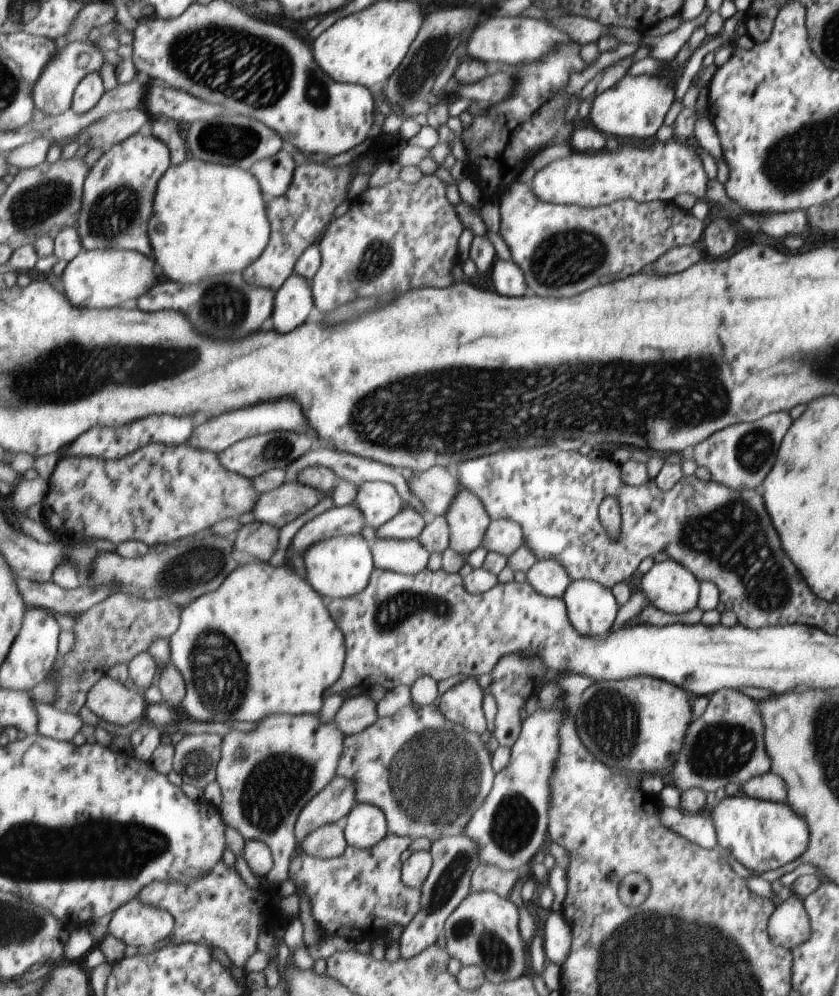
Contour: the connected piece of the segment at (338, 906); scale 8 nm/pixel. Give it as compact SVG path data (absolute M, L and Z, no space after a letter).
M387 834L377 845L365 850L354 846L348 846L345 854L336 859L331 859L327 864L327 859L315 858L302 852L294 856L291 860L290 879L295 882L299 896L306 896L310 906L311 916L314 918L316 926L327 934L327 938L341 936L352 943L357 942L379 942L385 936L395 930L395 926L401 926L403 930L418 912L422 909L421 890L405 886L401 882L399 861L401 853L411 844L412 839L405 836Z

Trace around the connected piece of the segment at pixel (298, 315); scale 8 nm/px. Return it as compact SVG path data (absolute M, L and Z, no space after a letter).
M293 273L274 298L275 326L273 330L287 334L307 322L316 307L313 284L303 275Z

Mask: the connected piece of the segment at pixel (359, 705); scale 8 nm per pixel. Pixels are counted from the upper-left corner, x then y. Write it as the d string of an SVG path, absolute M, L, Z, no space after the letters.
M362 693L349 697L340 706L334 720L343 734L359 734L377 720L376 703Z

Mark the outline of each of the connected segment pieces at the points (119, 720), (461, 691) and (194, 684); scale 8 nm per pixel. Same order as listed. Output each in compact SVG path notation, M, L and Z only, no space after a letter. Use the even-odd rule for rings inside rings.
M103 675L88 692L86 706L100 719L119 726L143 720L148 703L145 695L125 688L119 680Z
M467 677L437 696L435 708L447 717L451 724L464 727L467 732L486 736L488 734L483 714L481 688Z
M263 561L251 562L239 566L235 572L231 572L225 578L223 584L213 592L206 593L189 603L182 609L181 624L177 632L170 638L171 641L171 660L182 673L187 684L187 694L182 704L182 713L187 715L189 720L201 722L260 722L263 718L270 717L271 714L319 714L323 708L323 698L328 692L332 691L333 685L342 677L343 670L346 668L347 648L343 632L337 628L335 620L331 618L327 606L323 604L321 594L310 585L305 576L301 576L293 567L287 564L271 566ZM237 668L237 672L231 676L229 670Z

